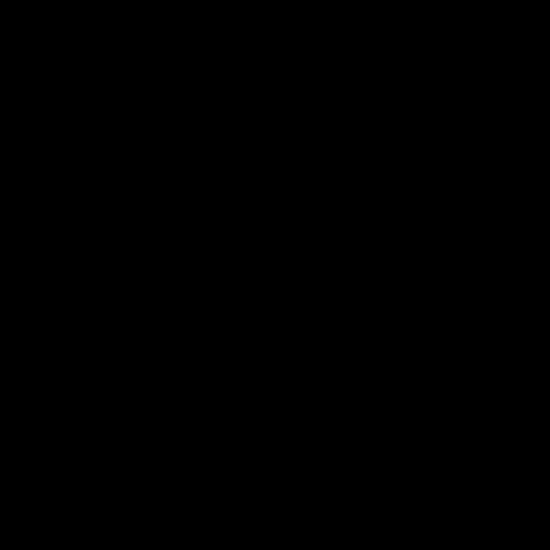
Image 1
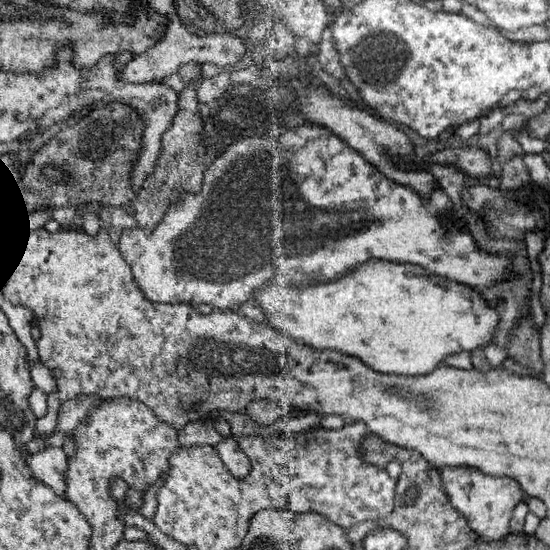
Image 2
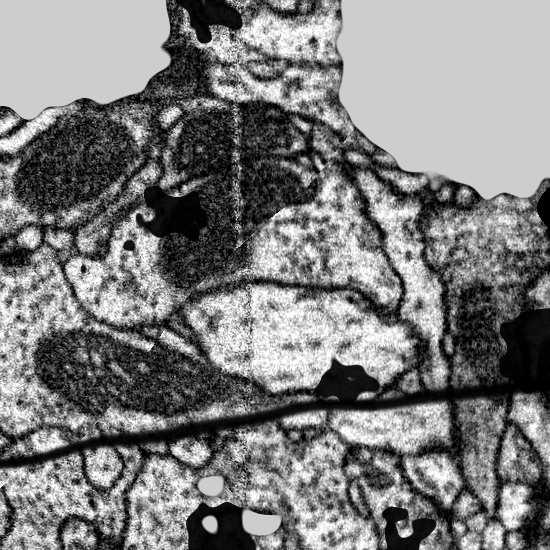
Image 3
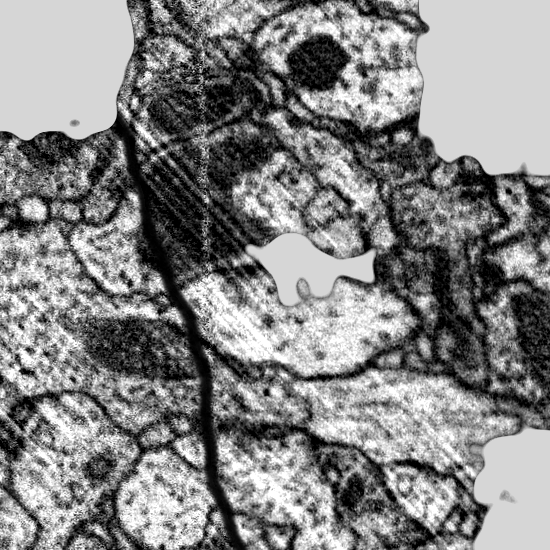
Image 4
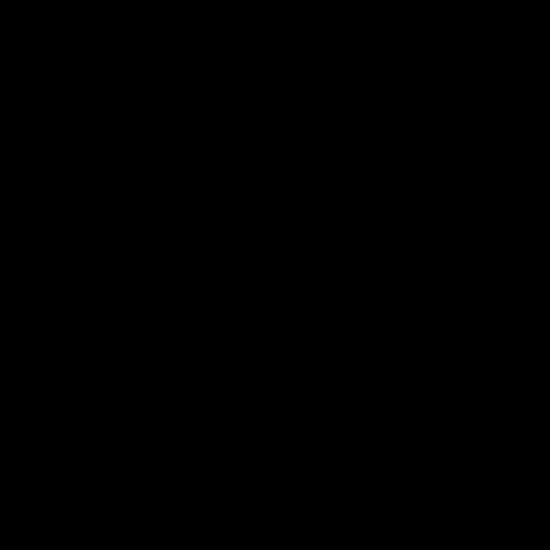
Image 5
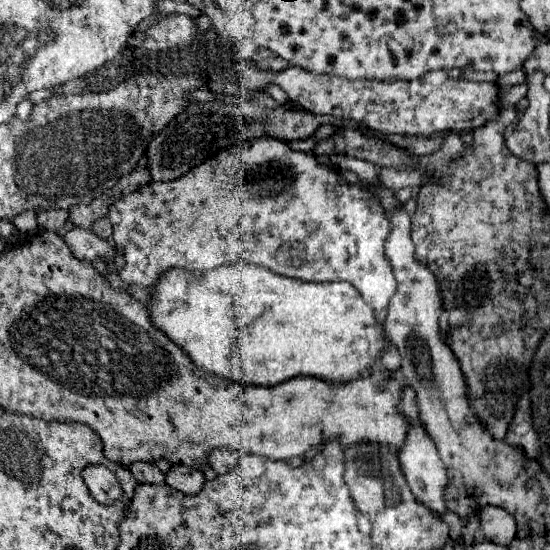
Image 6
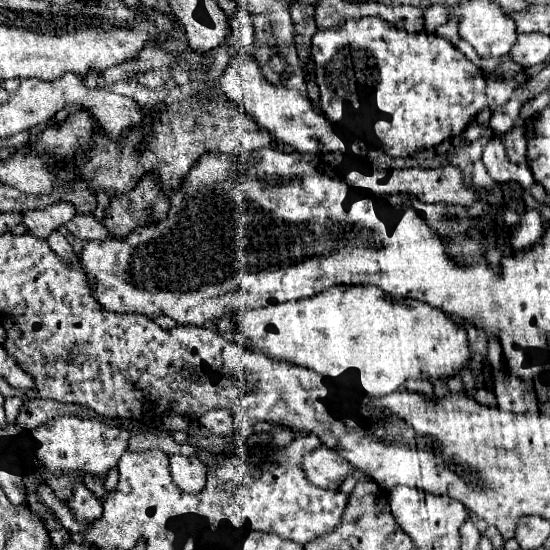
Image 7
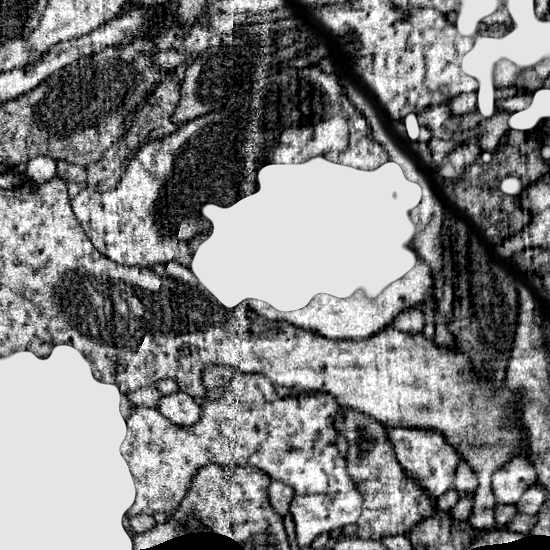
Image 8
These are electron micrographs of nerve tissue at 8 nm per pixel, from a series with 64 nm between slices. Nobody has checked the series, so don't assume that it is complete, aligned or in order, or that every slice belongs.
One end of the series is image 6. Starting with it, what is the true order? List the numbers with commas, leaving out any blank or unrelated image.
6, 3, 8, 4, 2, 7

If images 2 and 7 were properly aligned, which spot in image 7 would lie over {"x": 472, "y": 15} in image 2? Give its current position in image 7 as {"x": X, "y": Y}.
{"x": 445, "y": 39}

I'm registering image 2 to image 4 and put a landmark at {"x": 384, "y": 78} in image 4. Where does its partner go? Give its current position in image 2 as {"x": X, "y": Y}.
{"x": 448, "y": 77}

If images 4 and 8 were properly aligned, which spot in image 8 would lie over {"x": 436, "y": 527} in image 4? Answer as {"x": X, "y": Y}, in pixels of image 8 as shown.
{"x": 437, "y": 501}

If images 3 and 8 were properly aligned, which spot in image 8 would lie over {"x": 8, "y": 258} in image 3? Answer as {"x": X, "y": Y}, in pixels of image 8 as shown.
{"x": 13, "y": 188}

